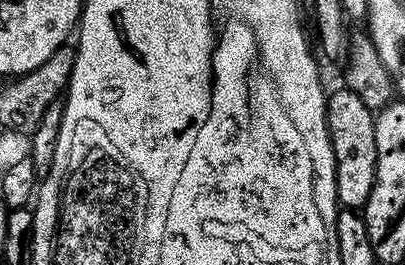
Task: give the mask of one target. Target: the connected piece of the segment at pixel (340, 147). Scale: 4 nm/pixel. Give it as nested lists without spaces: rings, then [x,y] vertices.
[[[340,87],[336,94],[328,97],[328,134],[332,140],[334,147],[334,159],[336,160],[337,173],[337,199],[339,204],[345,209],[363,210],[366,199],[370,199],[370,191],[374,187],[374,175],[376,174],[376,148],[374,147],[374,123],[376,122],[373,110],[366,107],[366,103],[362,103],[362,99],[358,99],[358,95],[354,95],[354,91],[350,91],[346,87]]]

